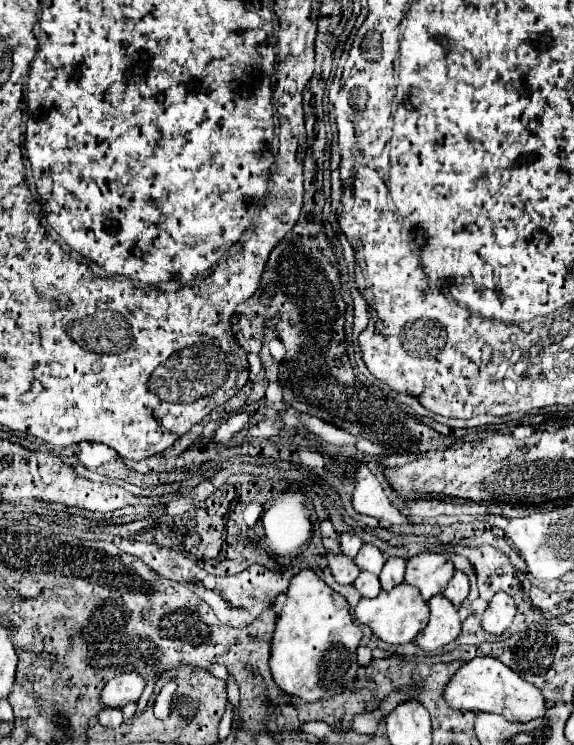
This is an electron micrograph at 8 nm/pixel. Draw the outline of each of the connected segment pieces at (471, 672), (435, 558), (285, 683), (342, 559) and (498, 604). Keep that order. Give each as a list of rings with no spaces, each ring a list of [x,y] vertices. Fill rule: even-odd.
[[[473,658],[467,662],[449,682],[445,690],[445,700],[451,708],[471,710],[471,712],[493,712],[505,716],[509,722],[529,722],[533,718],[545,716],[547,704],[539,688],[525,682],[497,658]]]
[[[421,552],[407,560],[405,582],[417,586],[421,596],[429,600],[431,596],[445,590],[447,582],[453,578],[453,562],[449,556],[439,552]]]
[[[309,568],[293,576],[285,594],[287,602],[279,614],[269,660],[277,686],[305,702],[341,694],[347,686],[353,686],[359,670],[355,650],[361,630],[349,612],[347,600]]]
[[[327,552],[327,560],[329,560],[329,568],[335,576],[335,580],[339,584],[353,584],[353,580],[359,576],[359,568],[357,564],[353,562],[353,558],[345,556],[345,554],[333,554],[333,552]]]
[[[497,592],[483,614],[483,628],[491,634],[503,634],[517,614],[517,606],[511,596]]]

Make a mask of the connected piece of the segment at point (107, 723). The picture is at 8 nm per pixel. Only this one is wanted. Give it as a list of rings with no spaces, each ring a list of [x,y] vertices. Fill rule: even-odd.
[[[103,708],[97,718],[105,728],[119,728],[123,724],[121,708]]]

